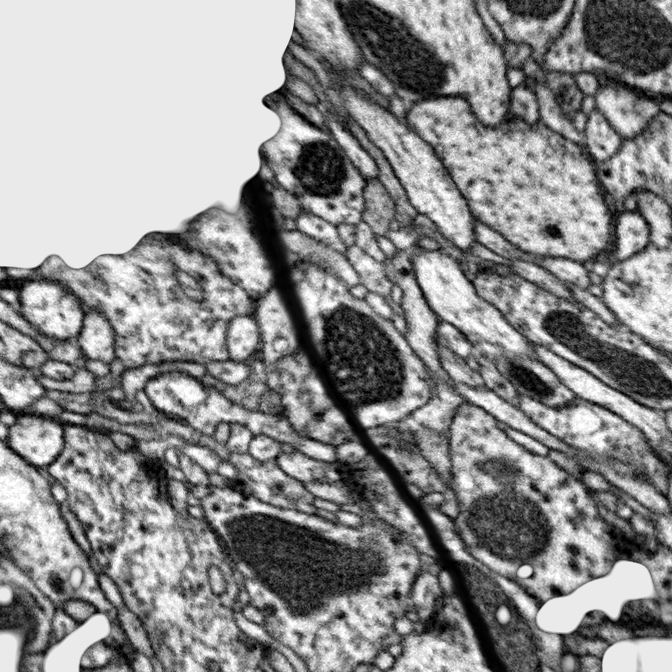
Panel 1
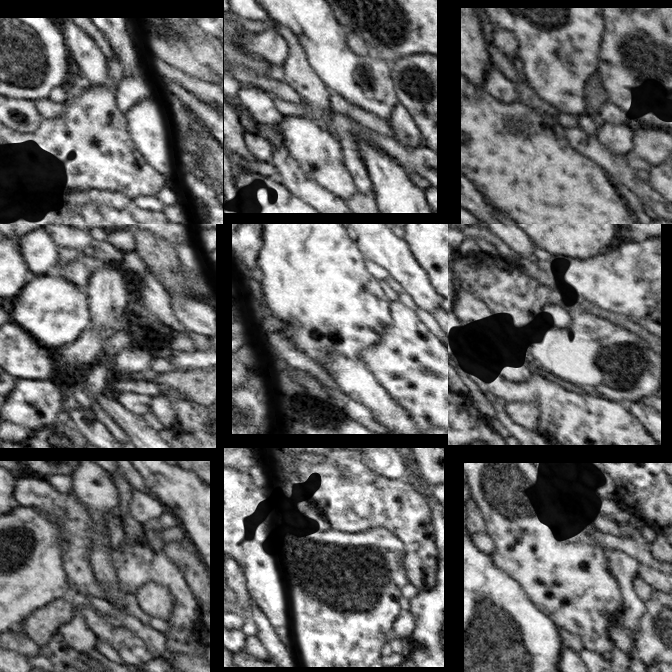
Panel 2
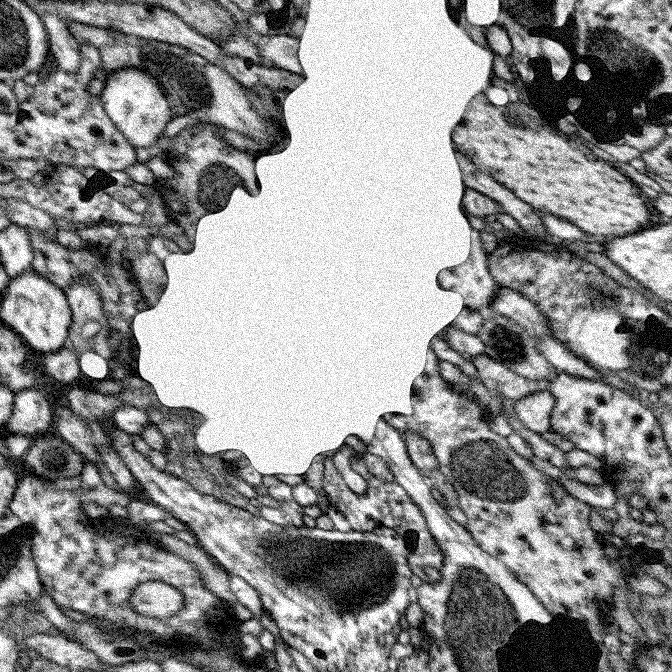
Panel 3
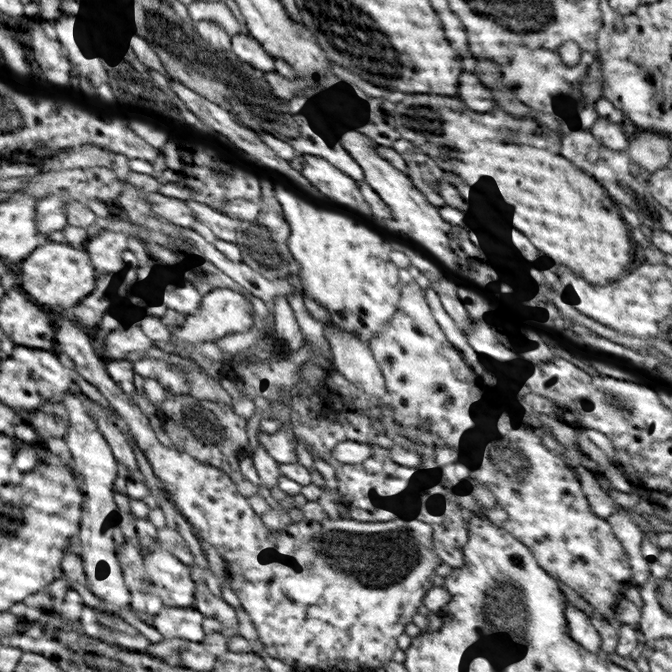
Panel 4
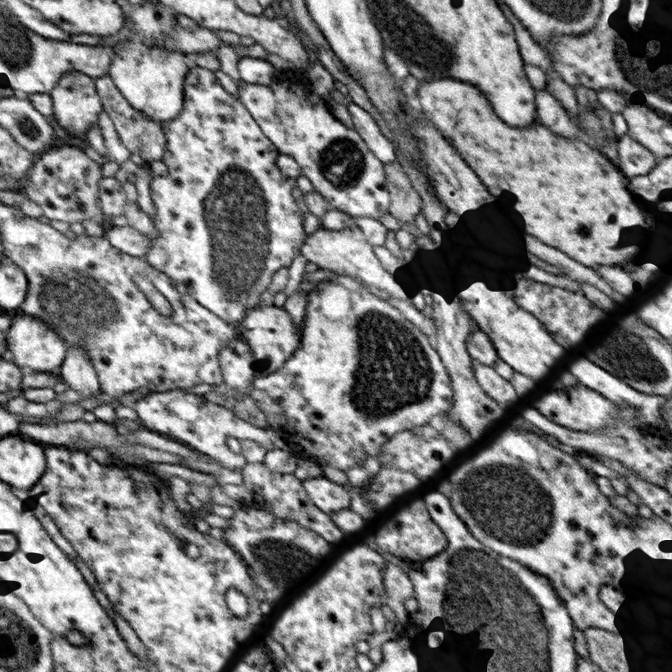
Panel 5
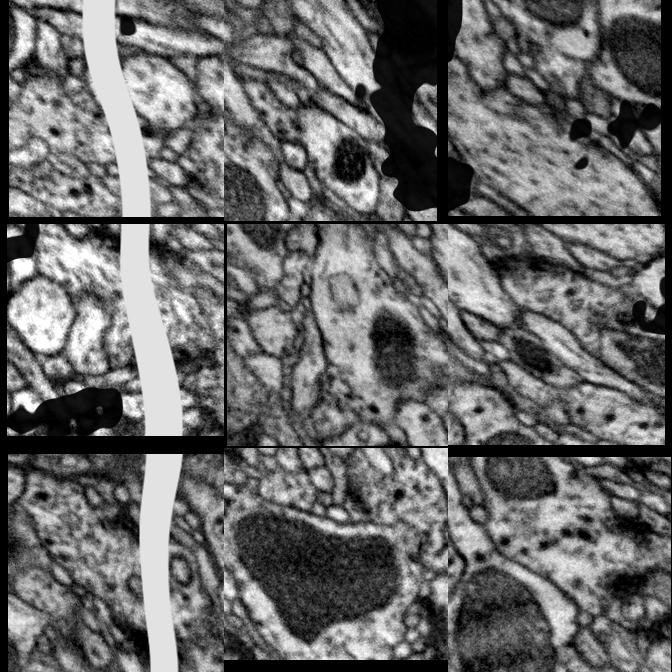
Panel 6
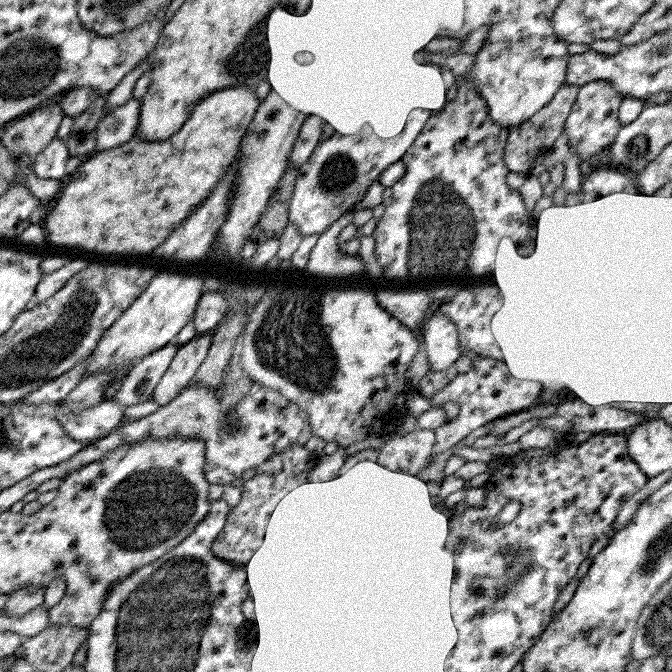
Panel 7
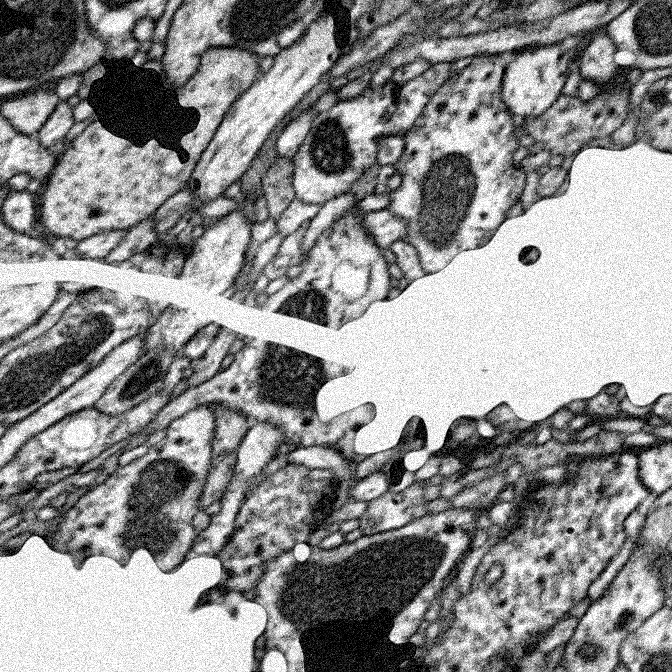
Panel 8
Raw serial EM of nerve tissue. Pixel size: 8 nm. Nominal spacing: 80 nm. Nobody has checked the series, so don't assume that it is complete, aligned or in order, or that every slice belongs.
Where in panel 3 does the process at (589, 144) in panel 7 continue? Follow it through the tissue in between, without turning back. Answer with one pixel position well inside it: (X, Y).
(66, 50)

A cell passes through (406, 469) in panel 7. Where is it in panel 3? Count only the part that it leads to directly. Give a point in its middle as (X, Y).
(291, 514)

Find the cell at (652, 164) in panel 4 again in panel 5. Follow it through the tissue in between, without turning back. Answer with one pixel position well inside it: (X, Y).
(660, 137)

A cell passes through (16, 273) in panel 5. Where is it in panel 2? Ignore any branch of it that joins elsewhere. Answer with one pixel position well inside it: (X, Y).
(41, 253)

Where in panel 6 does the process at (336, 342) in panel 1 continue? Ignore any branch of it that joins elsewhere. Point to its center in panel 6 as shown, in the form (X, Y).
(377, 347)

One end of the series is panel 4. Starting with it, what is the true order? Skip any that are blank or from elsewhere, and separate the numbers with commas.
4, 2, 3, 6, 8, 1, 5, 7

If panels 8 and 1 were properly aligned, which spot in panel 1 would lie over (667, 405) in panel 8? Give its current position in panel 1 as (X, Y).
(29, 379)

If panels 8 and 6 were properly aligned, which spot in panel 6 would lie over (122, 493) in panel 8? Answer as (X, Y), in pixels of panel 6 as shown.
(556, 476)

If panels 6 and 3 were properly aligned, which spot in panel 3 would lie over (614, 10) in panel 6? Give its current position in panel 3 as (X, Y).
(585, 17)

